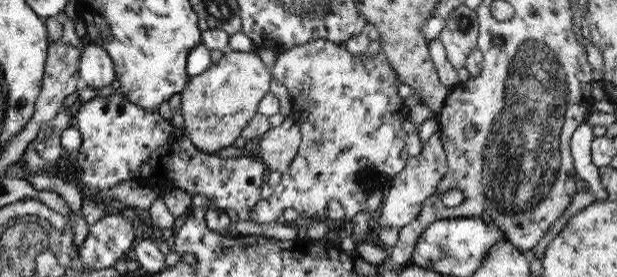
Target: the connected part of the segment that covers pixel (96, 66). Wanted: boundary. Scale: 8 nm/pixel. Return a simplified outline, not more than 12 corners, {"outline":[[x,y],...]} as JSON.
{"outline":[[90,42],[82,46],[81,84],[109,86],[117,77],[109,52]]}

